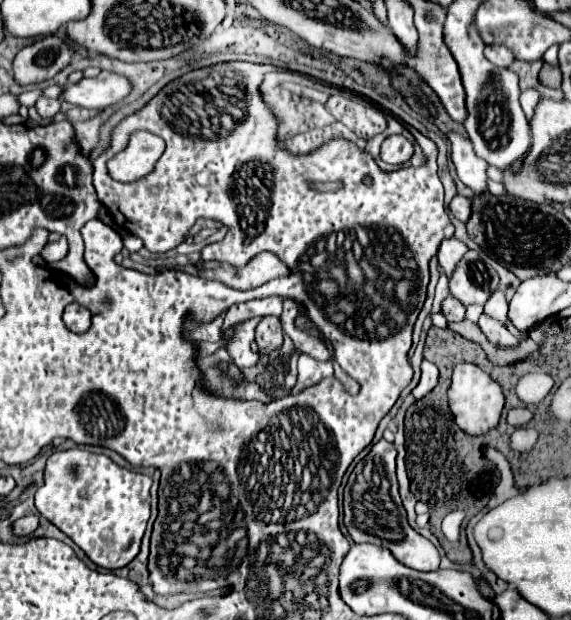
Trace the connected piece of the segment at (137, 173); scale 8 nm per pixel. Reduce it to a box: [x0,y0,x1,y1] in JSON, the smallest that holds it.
[108,131,164,181]

